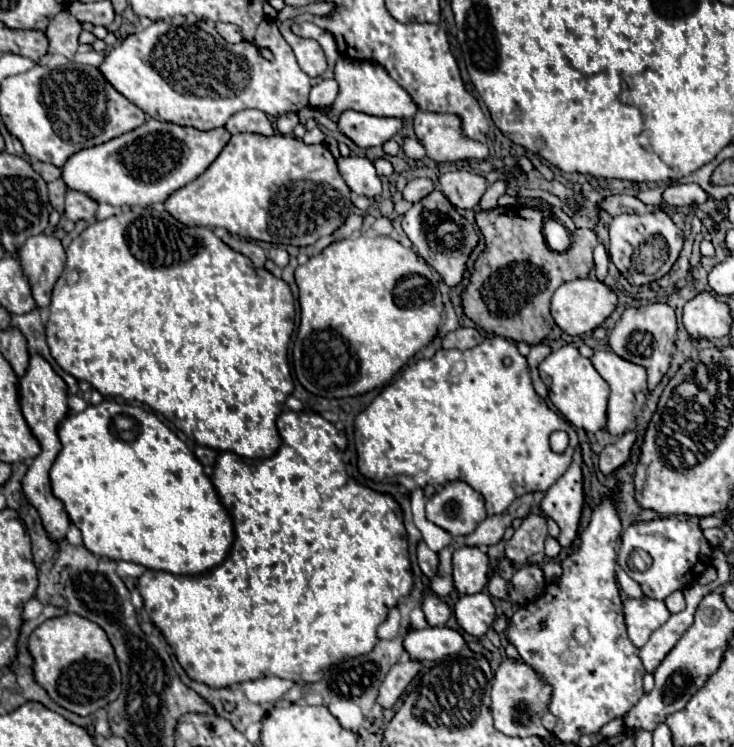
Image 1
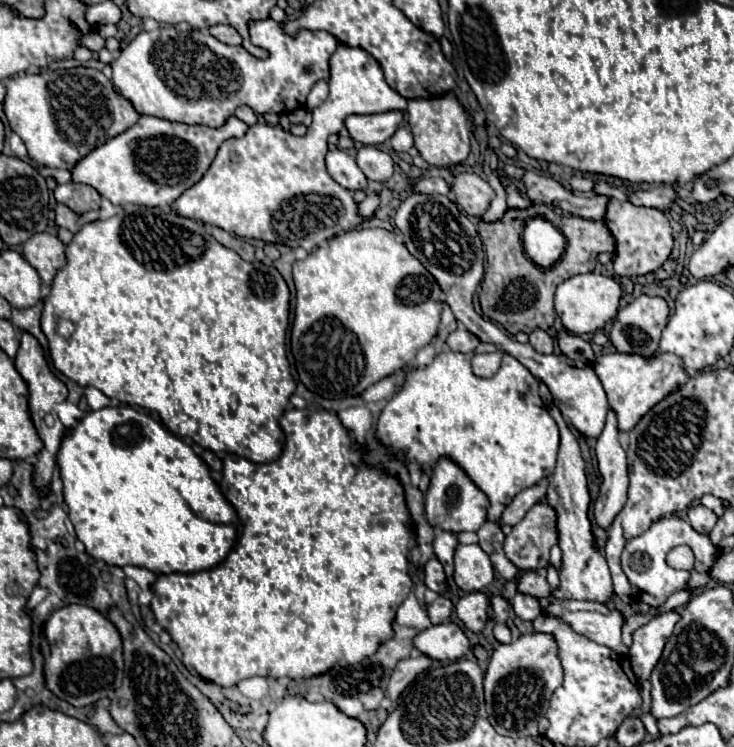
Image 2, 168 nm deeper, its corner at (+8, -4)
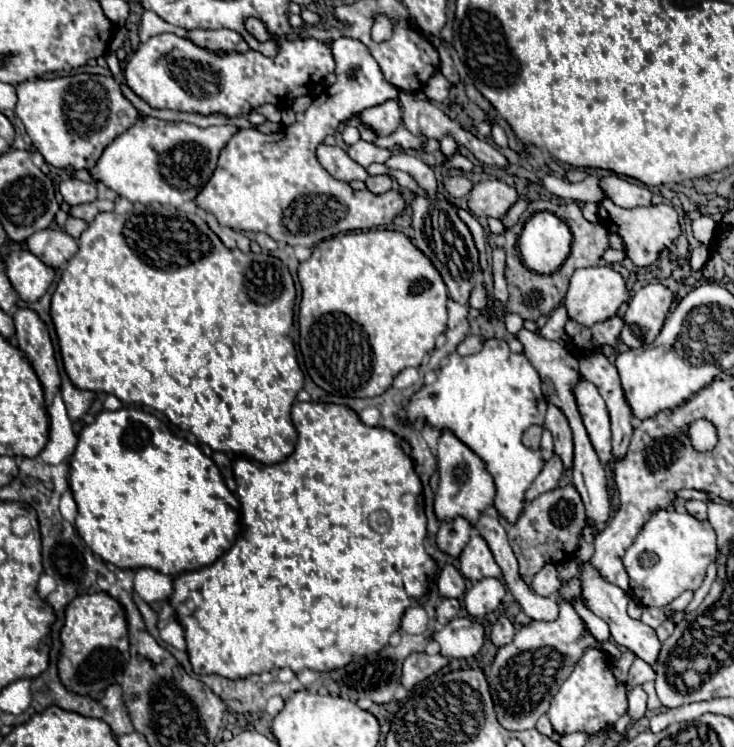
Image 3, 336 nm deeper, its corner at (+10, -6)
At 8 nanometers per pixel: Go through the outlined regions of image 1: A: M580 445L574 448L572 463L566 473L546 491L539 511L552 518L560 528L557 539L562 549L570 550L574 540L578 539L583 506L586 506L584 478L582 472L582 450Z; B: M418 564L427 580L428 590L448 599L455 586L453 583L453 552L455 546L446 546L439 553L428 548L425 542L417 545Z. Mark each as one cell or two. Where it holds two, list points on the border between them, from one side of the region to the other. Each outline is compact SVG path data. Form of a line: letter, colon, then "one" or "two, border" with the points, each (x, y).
A: one
B: two, border (438, 553), (437, 571), (433, 577), (427, 580)

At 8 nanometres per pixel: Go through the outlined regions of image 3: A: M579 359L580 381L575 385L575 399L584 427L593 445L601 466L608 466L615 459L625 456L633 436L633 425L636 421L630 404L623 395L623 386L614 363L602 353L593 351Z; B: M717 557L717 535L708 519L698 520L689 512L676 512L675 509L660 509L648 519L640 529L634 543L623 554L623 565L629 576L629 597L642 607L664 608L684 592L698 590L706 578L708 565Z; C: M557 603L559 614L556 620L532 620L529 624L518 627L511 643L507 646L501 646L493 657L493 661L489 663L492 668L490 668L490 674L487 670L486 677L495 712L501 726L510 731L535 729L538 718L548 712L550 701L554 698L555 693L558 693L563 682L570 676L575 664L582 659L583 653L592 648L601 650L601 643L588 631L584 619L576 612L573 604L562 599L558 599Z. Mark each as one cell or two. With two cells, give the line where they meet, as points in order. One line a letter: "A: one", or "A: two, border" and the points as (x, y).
A: two, border (581, 379), (588, 380), (595, 387), (606, 406), (610, 422), (610, 451), (614, 459)
B: one
C: one

